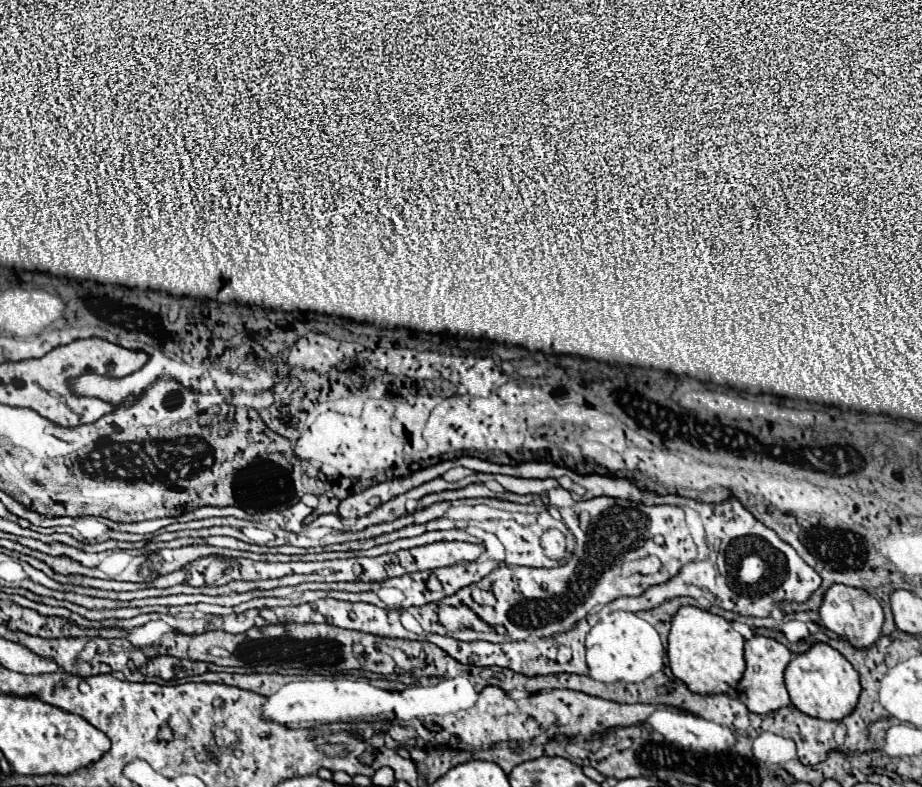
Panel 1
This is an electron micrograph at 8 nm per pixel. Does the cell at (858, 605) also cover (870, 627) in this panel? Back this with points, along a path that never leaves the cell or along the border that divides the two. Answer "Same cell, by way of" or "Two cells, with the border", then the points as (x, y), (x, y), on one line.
Same cell, by way of (862, 616)

